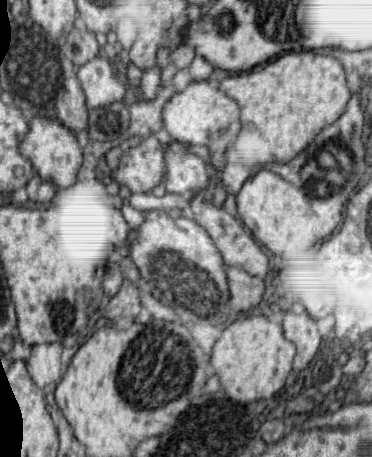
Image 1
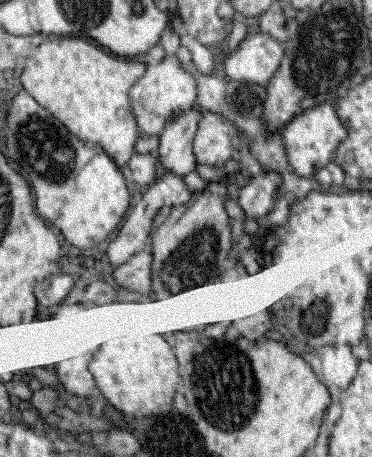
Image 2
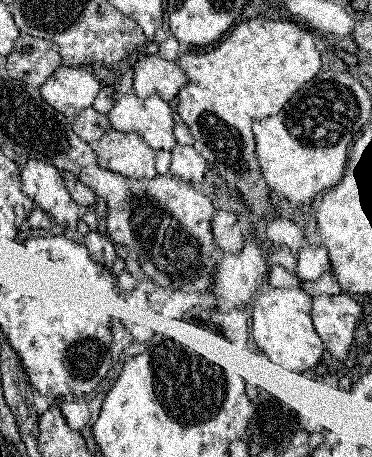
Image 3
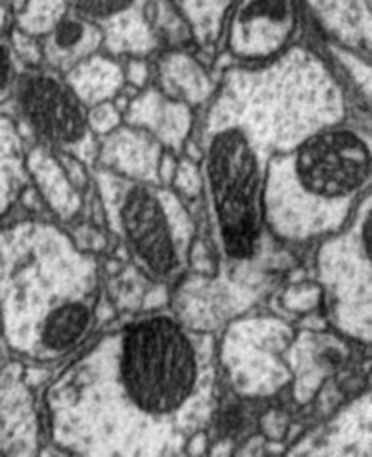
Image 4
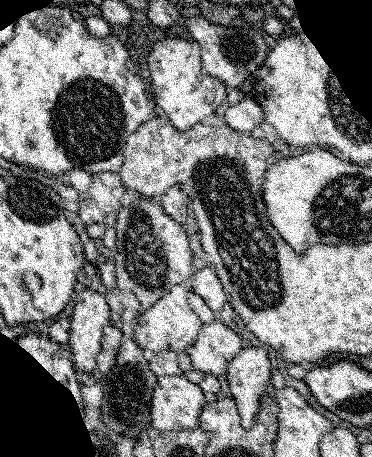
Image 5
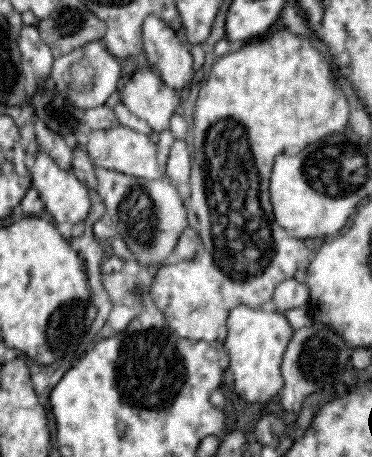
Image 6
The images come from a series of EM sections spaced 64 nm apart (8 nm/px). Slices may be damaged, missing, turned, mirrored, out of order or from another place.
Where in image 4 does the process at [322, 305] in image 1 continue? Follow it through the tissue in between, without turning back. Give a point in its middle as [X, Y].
[301, 298]

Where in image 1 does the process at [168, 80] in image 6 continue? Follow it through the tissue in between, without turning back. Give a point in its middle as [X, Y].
[200, 115]

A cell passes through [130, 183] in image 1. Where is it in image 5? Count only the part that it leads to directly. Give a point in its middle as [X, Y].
[171, 325]

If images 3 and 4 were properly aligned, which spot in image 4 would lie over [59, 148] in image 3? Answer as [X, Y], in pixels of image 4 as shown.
[71, 135]

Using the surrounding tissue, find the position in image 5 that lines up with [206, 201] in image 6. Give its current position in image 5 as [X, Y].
[213, 247]

